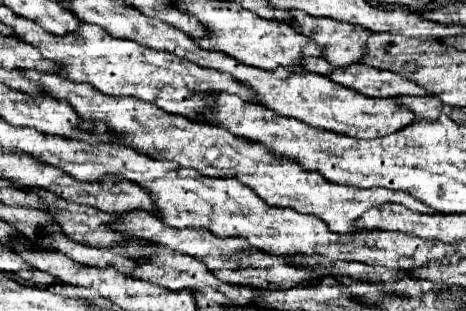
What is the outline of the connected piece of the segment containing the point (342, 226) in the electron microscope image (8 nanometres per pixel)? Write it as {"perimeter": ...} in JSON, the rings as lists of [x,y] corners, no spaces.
{"perimeter":[[[28,70],[24,72],[24,76],[30,80],[38,80],[50,96],[70,102],[76,114],[82,118],[84,128],[90,128],[92,120],[104,120],[116,132],[118,142],[128,144],[150,158],[156,160],[178,158],[180,166],[194,168],[204,176],[238,178],[244,186],[250,186],[268,206],[290,206],[296,212],[314,214],[326,222],[330,232],[338,234],[358,232],[360,228],[354,224],[358,216],[362,216],[372,206],[388,202],[408,206],[410,210],[420,214],[438,214],[438,210],[434,212],[430,210],[430,206],[418,202],[416,198],[410,198],[410,194],[402,194],[396,190],[386,190],[386,188],[358,190],[354,186],[334,186],[332,182],[326,182],[322,174],[310,174],[308,170],[302,170],[298,162],[290,162],[290,158],[274,158],[274,154],[270,154],[270,150],[264,150],[264,146],[258,146],[258,142],[246,142],[246,138],[238,138],[236,134],[222,130],[220,126],[194,122],[190,118],[182,118],[176,114],[166,114],[164,110],[158,110],[158,106],[150,102],[142,102],[138,98],[106,96],[94,90],[94,86],[70,82],[66,78],[60,78],[58,74],[40,74],[36,70]]]}

